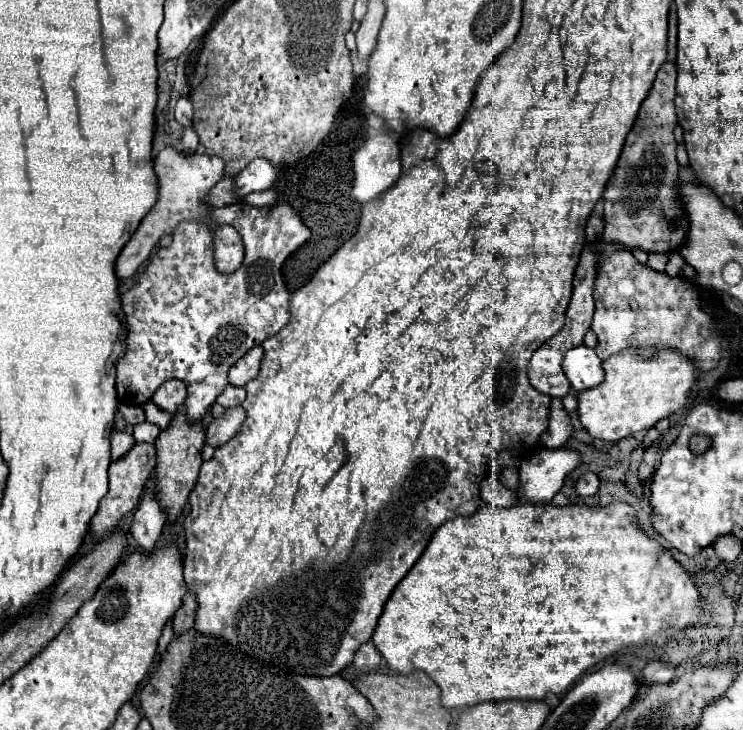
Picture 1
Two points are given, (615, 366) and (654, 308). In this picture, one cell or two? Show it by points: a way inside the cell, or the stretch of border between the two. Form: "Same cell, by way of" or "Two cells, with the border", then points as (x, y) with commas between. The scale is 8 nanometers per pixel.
Two cells, with the border (602, 360), (609, 359), (611, 356), (615, 356), (615, 354), (623, 352), (623, 350), (628, 350), (629, 348), (637, 348), (639, 350)

